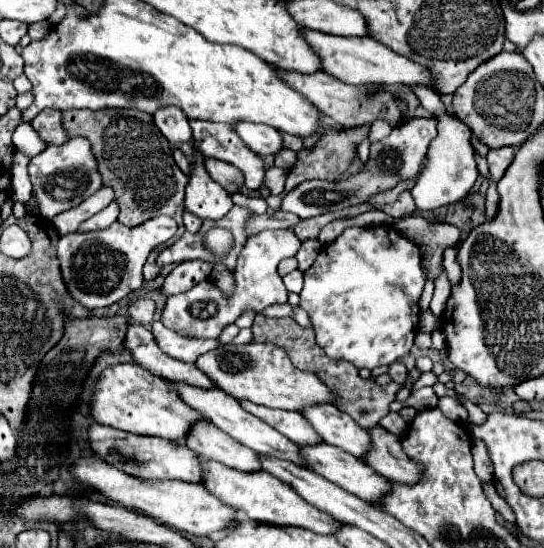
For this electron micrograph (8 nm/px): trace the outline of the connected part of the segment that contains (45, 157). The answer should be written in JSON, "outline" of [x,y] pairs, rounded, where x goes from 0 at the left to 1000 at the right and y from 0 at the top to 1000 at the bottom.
{"outline":[[[153,248],[131,252],[112,266],[86,266],[75,281],[57,288],[53,296],[53,321],[61,332],[61,350],[68,354],[72,387],[79,398],[94,401],[108,387],[119,387],[142,372],[149,372],[156,361],[164,361],[178,343],[189,339],[186,318],[178,314],[178,292],[167,277],[164,255]]]}

